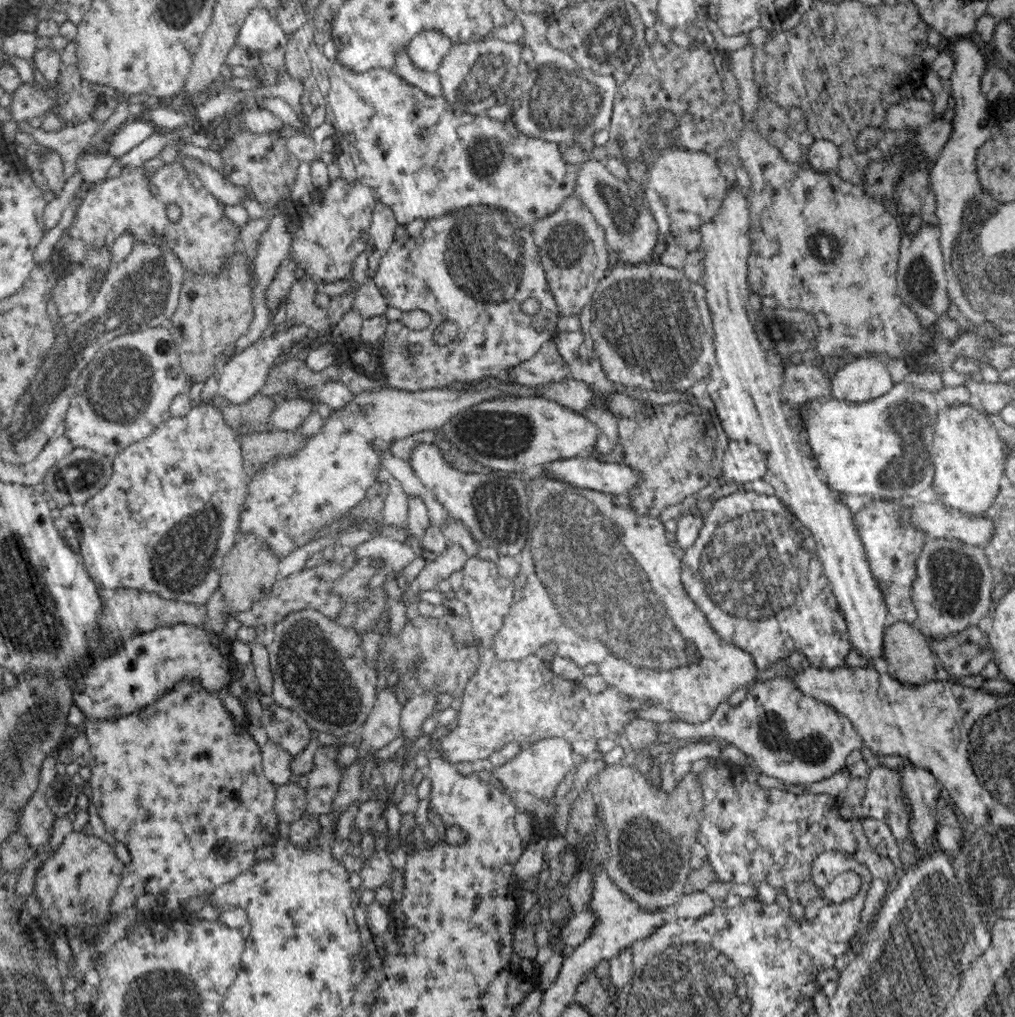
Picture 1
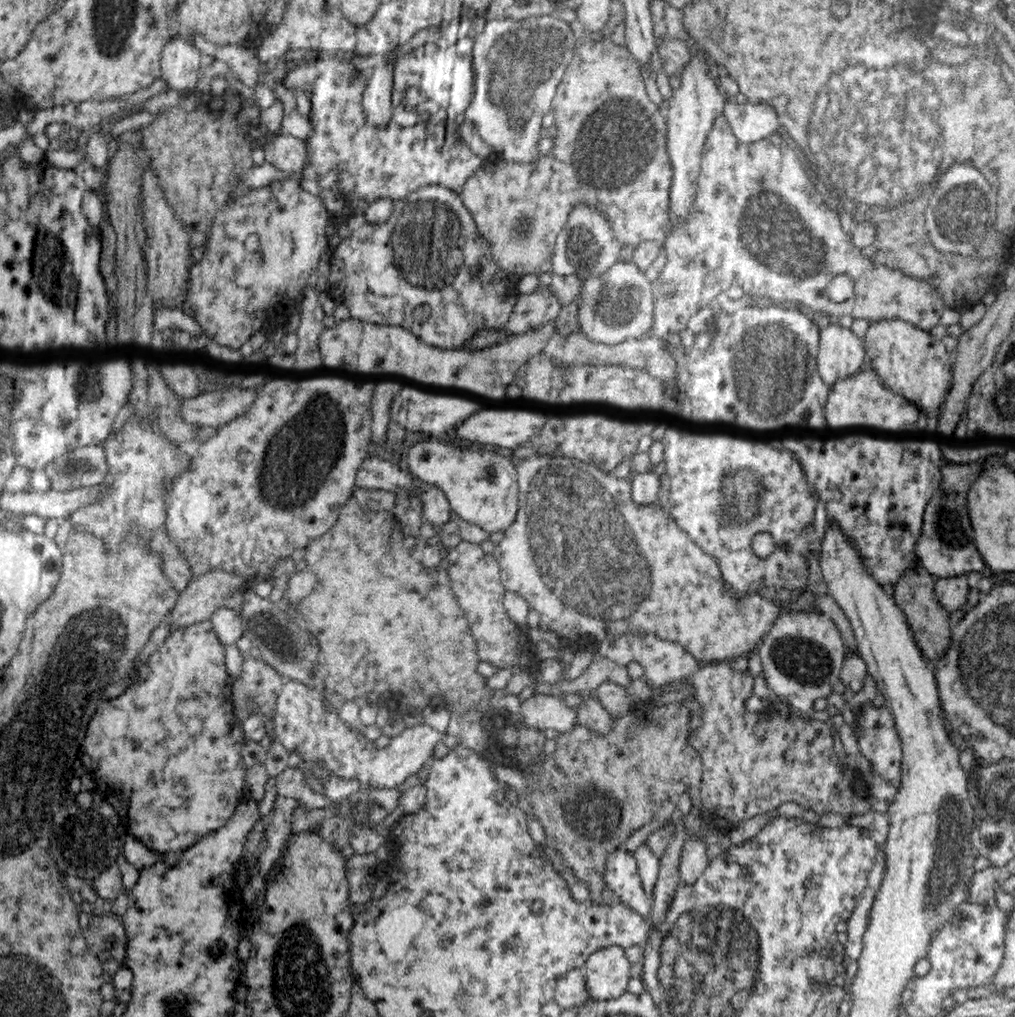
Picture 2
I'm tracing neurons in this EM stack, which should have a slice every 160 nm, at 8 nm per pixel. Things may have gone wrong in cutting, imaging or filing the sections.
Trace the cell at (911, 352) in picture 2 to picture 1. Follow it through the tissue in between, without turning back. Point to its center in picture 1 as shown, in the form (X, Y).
(968, 456)

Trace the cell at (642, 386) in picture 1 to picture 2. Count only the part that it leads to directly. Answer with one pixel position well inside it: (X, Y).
(620, 305)

